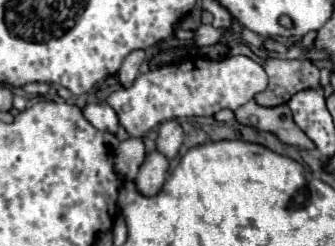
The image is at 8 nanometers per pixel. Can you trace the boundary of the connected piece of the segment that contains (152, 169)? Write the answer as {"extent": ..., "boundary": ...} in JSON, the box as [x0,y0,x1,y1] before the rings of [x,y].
{"extent":[136,151,168,195],"boundary":[[[152,151],[146,155],[140,173],[136,177],[136,187],[142,195],[156,195],[162,189],[168,173],[168,159],[160,151]]]}

